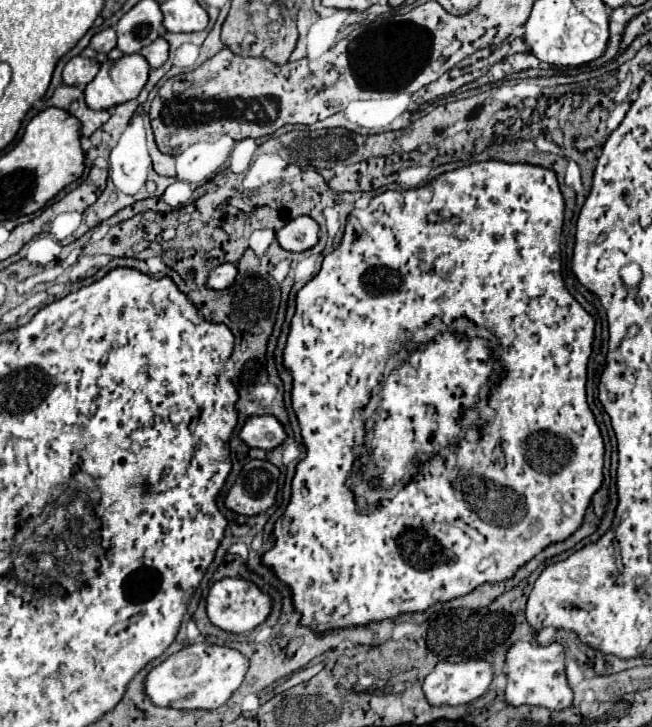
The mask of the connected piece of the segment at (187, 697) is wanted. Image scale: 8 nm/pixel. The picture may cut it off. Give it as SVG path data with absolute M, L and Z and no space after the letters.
M191 644L171 654L159 666L151 668L145 678L145 694L155 706L181 710L213 710L225 704L225 700L229 700L229 696L239 688L247 668L249 662L237 650L217 644Z

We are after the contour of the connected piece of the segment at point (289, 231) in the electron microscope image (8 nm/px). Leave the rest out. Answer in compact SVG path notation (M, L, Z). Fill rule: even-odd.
M299 216L299 218L287 222L277 232L277 242L283 250L303 252L303 250L309 250L317 244L317 236L319 236L317 222L309 216Z

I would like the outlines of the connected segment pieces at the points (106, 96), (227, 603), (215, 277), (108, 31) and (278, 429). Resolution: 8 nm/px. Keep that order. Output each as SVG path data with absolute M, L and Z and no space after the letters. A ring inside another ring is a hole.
M129 54L115 62L105 60L99 74L85 88L85 102L93 110L129 102L143 90L149 70L149 62L141 54Z
M223 578L223 580L215 582L205 600L207 600L209 620L217 628L221 628L225 632L233 632L233 634L253 630L269 616L269 610L271 610L271 598L267 594L263 594L253 582L243 580L243 578Z
M219 264L217 268L213 268L209 272L207 286L211 290L225 290L225 288L229 288L229 284L233 284L235 276L237 276L237 266L235 264Z
M105 28L105 30L101 30L99 34L95 34L93 38L91 38L91 48L93 50L97 50L97 52L109 52L109 50L113 50L115 48L115 44L117 44L117 34L115 34L115 30L113 28Z
M249 416L243 424L239 438L251 448L271 450L285 440L285 430L275 416Z

